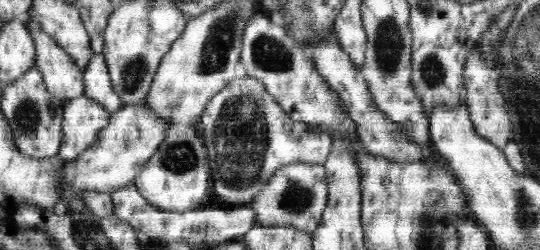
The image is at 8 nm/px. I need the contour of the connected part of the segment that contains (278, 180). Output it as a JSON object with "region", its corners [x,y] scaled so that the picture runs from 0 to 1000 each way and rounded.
{"region":[[[548,652],[533,660],[507,692],[496,736],[485,748],[480,780],[474,780],[461,820],[474,836],[474,872],[481,900],[531,904],[556,928],[581,932],[598,884],[596,860],[607,804],[606,684],[589,656]]]}

